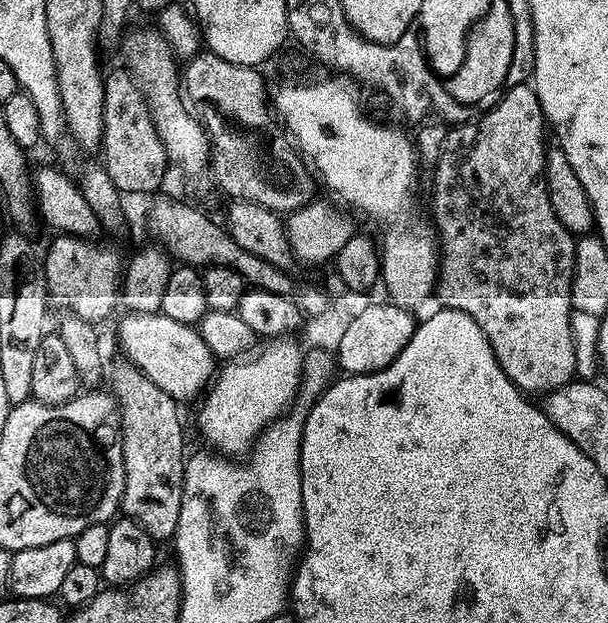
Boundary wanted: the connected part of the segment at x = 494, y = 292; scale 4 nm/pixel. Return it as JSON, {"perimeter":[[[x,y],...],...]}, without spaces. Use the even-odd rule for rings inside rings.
{"perimeter":[[[520,85],[518,87],[512,87],[510,89],[504,90],[502,94],[498,96],[490,104],[487,111],[484,111],[482,115],[476,115],[475,118],[467,120],[466,123],[460,123],[458,125],[452,126],[447,132],[445,137],[443,151],[440,154],[438,161],[436,161],[433,174],[435,174],[435,188],[431,191],[431,207],[435,210],[435,219],[433,215],[433,226],[437,232],[437,242],[439,245],[439,278],[435,281],[434,294],[439,295],[440,304],[443,307],[448,307],[449,309],[457,309],[461,313],[469,313],[469,317],[473,317],[473,321],[477,321],[477,325],[481,325],[481,333],[485,333],[485,337],[489,337],[491,342],[491,348],[493,353],[497,357],[497,361],[501,365],[503,372],[511,378],[511,382],[516,383],[519,386],[520,391],[526,393],[528,396],[545,397],[550,391],[556,391],[561,389],[565,384],[572,382],[576,378],[575,374],[575,346],[573,345],[573,333],[571,332],[571,275],[574,273],[574,259],[575,259],[575,249],[577,246],[577,239],[574,234],[571,233],[569,229],[561,223],[561,221],[555,216],[553,211],[553,205],[550,204],[549,193],[547,192],[547,187],[544,183],[544,156],[545,156],[545,144],[543,145],[543,127],[545,131],[545,120],[543,118],[543,110],[541,105],[537,101],[537,93],[534,89],[528,89],[526,91],[526,86]]]}

